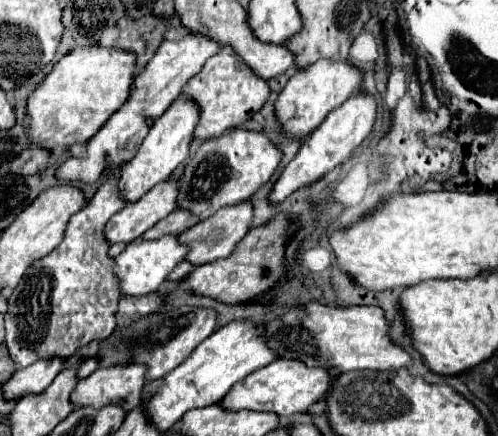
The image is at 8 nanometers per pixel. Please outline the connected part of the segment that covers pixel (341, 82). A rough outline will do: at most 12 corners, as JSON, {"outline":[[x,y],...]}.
{"outline":[[330,58],[296,70],[276,100],[282,128],[312,134],[360,90],[364,70]]}

